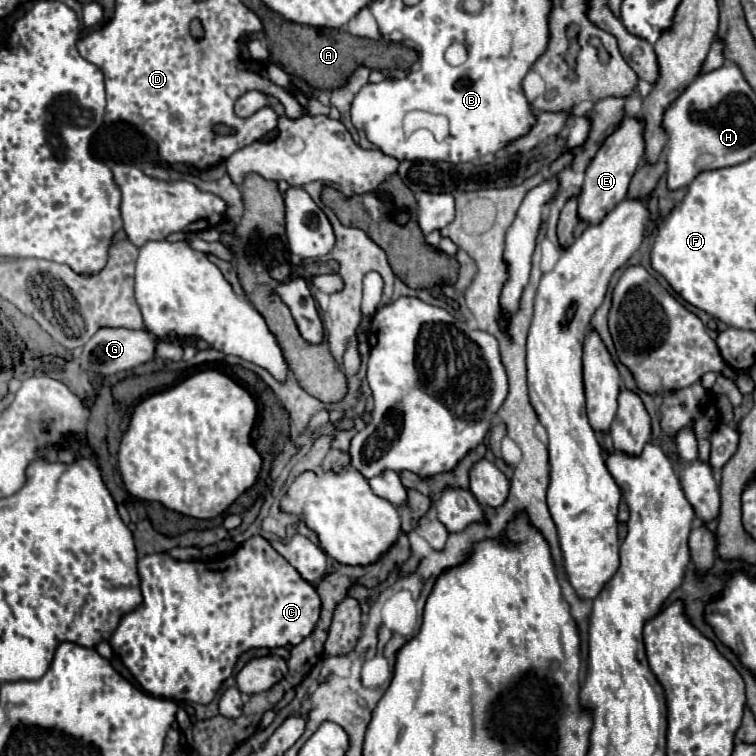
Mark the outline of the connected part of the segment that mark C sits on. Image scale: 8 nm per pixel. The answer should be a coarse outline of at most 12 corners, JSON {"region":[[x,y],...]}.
{"region":[[263,539],[225,569],[137,561],[109,639],[139,685],[209,703],[253,647],[295,647],[317,591]]}

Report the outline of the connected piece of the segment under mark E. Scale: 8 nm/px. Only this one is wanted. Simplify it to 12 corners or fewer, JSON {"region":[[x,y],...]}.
{"region":[[625,117],[585,171],[579,221],[625,199],[643,159],[641,121]]}

